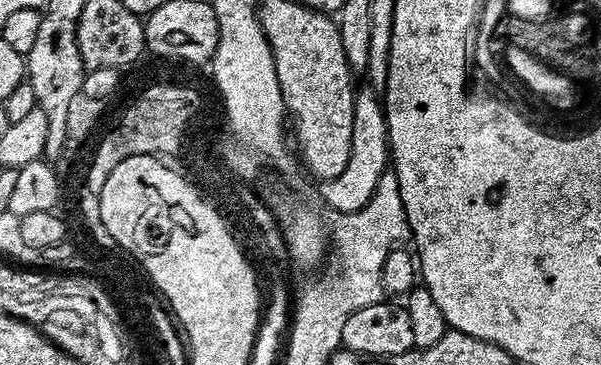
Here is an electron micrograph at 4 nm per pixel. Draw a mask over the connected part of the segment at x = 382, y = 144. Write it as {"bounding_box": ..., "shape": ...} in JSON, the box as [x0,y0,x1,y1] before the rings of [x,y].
{"bounding_box":[322,86,391,213],"shape":[[[370,86],[361,87],[356,91],[353,102],[353,134],[349,141],[349,162],[345,162],[345,170],[337,174],[337,178],[322,181],[323,200],[332,208],[332,213],[356,212],[371,200],[377,190],[377,182],[381,182],[381,174],[389,170],[391,164],[391,143],[387,137],[387,114],[381,96]]]}

